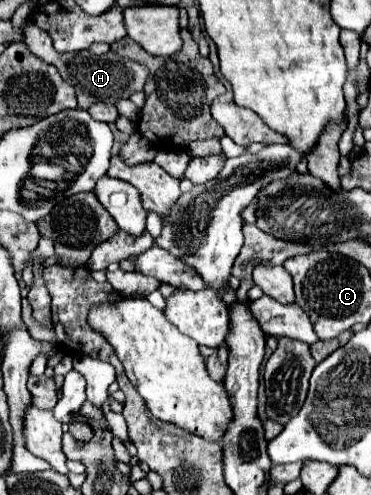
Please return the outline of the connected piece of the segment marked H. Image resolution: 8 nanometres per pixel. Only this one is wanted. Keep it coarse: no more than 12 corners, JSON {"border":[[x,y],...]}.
{"border":[[36,24],[26,48],[54,64],[78,108],[140,92],[146,66],[114,56],[56,52]]}

